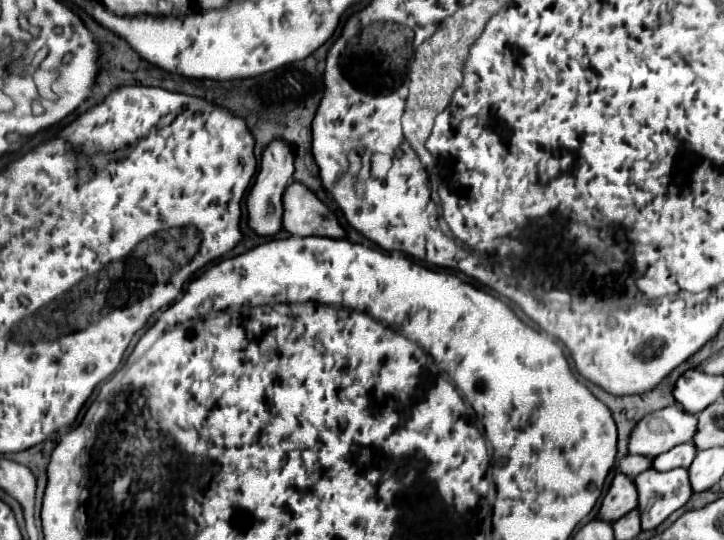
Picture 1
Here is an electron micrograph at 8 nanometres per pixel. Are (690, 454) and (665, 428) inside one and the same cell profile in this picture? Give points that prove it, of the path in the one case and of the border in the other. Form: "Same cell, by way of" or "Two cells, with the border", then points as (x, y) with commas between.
Two cells, with the border (653, 459), (656, 458), (656, 456), (663, 454), (664, 452), (672, 450), (674, 446), (679, 446), (680, 444), (693, 442)

